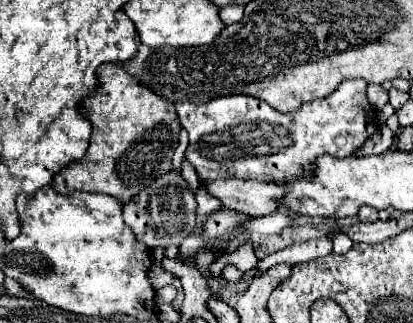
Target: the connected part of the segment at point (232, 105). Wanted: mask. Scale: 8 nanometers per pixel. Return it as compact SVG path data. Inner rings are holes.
M361 79L343 81L331 95L305 103L299 107L299 111L291 113L279 113L269 103L263 103L249 95L225 95L211 99L211 103L177 103L175 107L181 125L189 131L189 147L185 151L185 157L195 167L197 175L205 181L225 177L257 179L265 183L291 183L297 179L311 179L317 157L333 155L343 159L361 147L379 127L375 109L367 101L367 83Z

